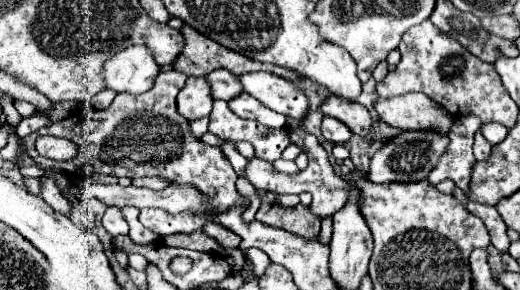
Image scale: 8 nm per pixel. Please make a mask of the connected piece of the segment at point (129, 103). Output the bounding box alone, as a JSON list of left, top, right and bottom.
[22,71,248,237]

